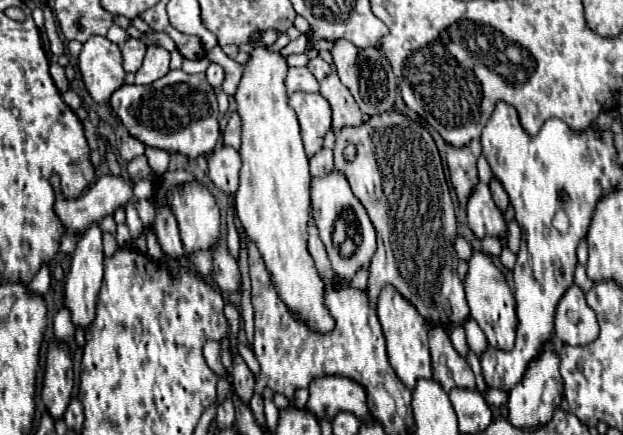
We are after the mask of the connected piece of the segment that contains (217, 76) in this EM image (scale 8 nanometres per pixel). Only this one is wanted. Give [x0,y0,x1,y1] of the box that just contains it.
[205,63,223,89]

